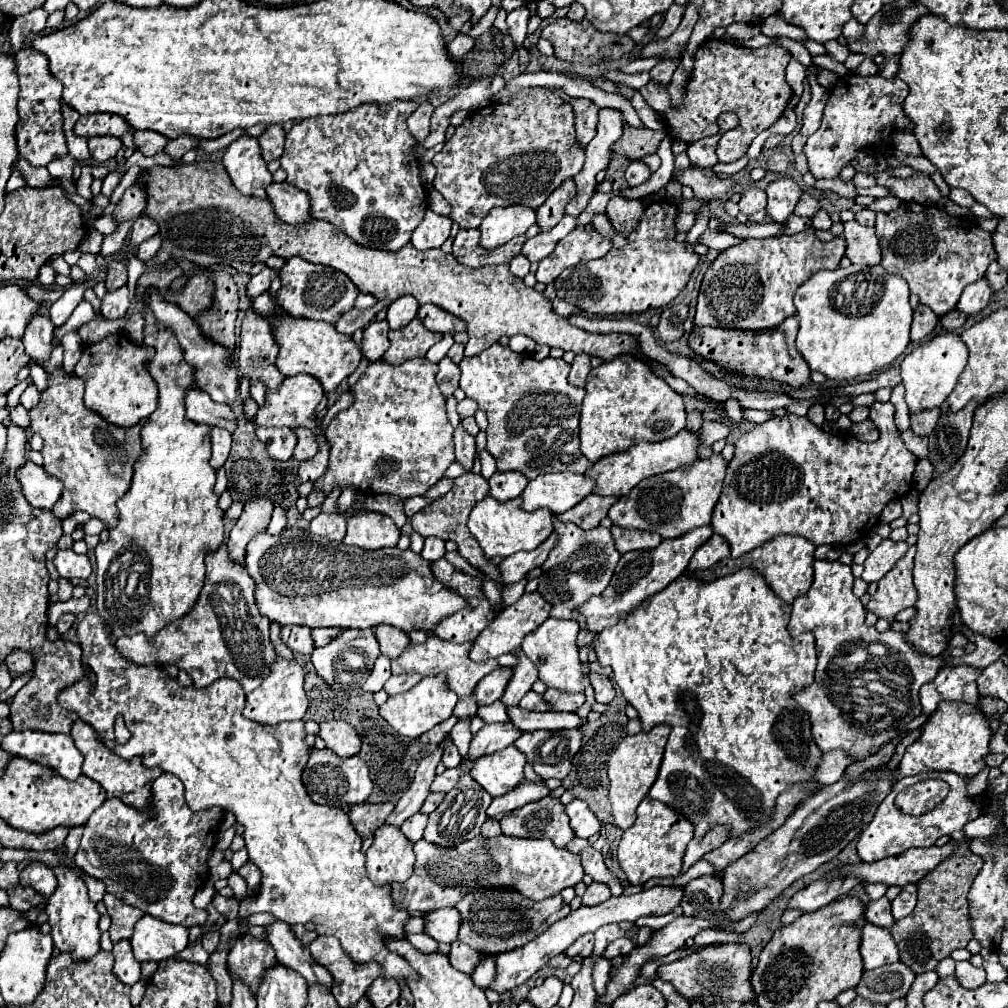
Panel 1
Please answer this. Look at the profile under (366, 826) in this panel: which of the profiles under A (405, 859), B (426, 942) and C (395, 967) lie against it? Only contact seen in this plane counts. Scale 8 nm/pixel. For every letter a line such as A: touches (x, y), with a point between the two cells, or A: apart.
A: touches (373, 835)
B: apart
C: touches (355, 830)

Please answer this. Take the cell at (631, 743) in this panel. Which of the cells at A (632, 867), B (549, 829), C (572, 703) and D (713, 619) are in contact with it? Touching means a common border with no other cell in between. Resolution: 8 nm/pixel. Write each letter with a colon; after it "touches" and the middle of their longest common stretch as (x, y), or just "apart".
A: touches (635, 814)
B: apart
C: apart
D: touches (663, 751)

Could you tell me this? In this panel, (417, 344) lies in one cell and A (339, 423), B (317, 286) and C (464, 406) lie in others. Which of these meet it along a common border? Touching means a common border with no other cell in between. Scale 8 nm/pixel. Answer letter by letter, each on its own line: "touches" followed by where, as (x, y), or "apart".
A: touches (402, 362)
B: apart
C: apart

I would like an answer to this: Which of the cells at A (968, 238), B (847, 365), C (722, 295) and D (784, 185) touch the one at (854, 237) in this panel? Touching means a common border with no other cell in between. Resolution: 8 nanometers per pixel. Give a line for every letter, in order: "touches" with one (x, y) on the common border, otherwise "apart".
A: touches (879, 245)
B: touches (864, 266)
C: touches (845, 243)
D: apart

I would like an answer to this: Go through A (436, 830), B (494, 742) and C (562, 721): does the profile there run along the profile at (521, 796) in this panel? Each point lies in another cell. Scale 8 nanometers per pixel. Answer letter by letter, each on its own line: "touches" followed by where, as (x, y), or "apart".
A: touches (487, 807)
B: apart
C: apart

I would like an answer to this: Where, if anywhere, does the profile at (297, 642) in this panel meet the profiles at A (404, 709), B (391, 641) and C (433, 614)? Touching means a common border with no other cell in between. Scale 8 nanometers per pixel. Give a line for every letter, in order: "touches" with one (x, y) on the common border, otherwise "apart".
A: apart
B: apart
C: touches (297, 624)

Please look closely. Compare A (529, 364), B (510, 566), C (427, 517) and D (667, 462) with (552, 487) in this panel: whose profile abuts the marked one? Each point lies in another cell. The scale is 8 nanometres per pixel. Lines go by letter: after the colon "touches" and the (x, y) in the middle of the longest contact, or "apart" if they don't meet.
A: touches (536, 476)
B: apart
C: apart
D: touches (593, 481)

